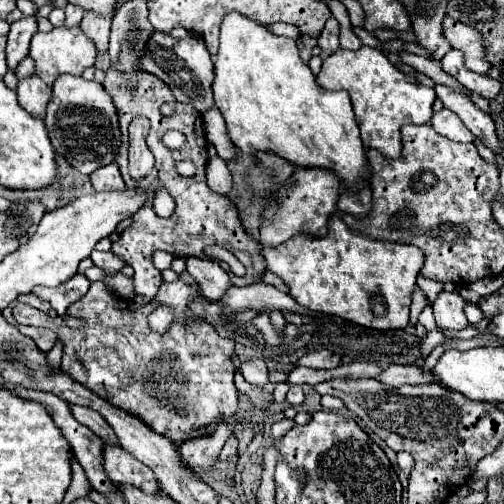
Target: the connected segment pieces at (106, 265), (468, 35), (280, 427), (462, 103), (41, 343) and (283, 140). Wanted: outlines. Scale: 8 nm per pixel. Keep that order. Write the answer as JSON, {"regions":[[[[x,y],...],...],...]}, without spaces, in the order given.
{"regions":[[[[94,251],[90,257],[92,257],[94,265],[96,265],[96,267],[100,267],[102,271],[106,271],[106,273],[118,273],[118,271],[126,265],[126,263],[124,263],[124,259],[116,257],[112,251],[110,251],[110,253]]],[[[450,17],[444,19],[444,35],[448,37],[454,49],[460,49],[466,55],[466,67],[476,73],[488,73],[490,63],[486,61],[486,47],[482,33],[470,25],[454,21]]],[[[284,417],[272,425],[272,437],[274,437],[274,439],[280,439],[280,437],[292,429],[294,425],[295,423],[292,419]]],[[[436,83],[434,91],[436,91],[436,97],[442,101],[442,105],[452,109],[464,121],[464,125],[474,133],[474,137],[480,137],[492,151],[500,153],[498,137],[494,131],[494,121],[490,119],[488,113],[480,111],[466,95],[462,95],[460,91],[456,91],[448,85]]],[[[24,327],[24,333],[28,333],[28,337],[34,339],[34,343],[42,353],[48,353],[58,339],[52,329],[44,329],[44,327]]],[[[230,11],[220,23],[220,47],[212,61],[214,103],[226,119],[230,141],[240,151],[252,153],[272,149],[298,167],[328,167],[338,173],[344,185],[356,185],[360,173],[364,173],[364,169],[370,171],[348,91],[328,91],[320,87],[310,67],[300,59],[294,39],[278,37],[262,23],[252,21],[238,11]]]]}

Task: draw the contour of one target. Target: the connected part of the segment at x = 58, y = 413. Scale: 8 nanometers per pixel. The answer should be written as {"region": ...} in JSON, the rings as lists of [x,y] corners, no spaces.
{"region":[[[16,385],[16,387],[12,387],[12,389],[8,389],[12,395],[16,395],[16,397],[20,397],[20,399],[24,399],[24,401],[36,401],[36,403],[40,403],[44,409],[48,409],[48,413],[52,415],[52,419],[54,419],[54,423],[56,423],[56,427],[62,431],[62,435],[66,437],[66,441],[70,443],[70,447],[72,447],[72,453],[76,455],[76,459],[78,459],[78,463],[84,467],[84,471],[86,471],[86,477],[88,477],[88,481],[90,481],[90,485],[92,485],[92,489],[96,489],[96,491],[100,491],[100,493],[112,493],[112,481],[108,481],[108,477],[104,477],[104,471],[100,469],[100,437],[96,437],[86,425],[82,425],[82,423],[78,423],[74,417],[72,417],[72,413],[70,413],[70,407],[68,407],[68,403],[64,403],[60,397],[56,397],[54,393],[42,393],[42,391],[34,391],[34,389],[28,389],[28,387],[22,387],[22,385]]]}

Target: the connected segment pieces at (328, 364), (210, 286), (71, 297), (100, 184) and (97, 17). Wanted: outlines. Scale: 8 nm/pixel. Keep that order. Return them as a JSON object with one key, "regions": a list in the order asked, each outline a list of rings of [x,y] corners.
{"regions":[[[[316,351],[312,355],[306,355],[298,361],[298,365],[304,367],[312,367],[312,369],[334,369],[336,365],[340,365],[340,355],[332,353],[332,351]]],[[[188,257],[186,259],[188,273],[196,279],[202,295],[208,301],[222,301],[226,291],[232,287],[232,281],[228,273],[212,259],[198,259],[198,257]]],[[[74,275],[72,279],[68,279],[66,283],[58,285],[58,287],[34,287],[32,295],[48,301],[52,305],[52,309],[56,309],[56,313],[60,317],[66,315],[66,309],[70,307],[70,303],[78,301],[90,287],[90,281],[86,275]]],[[[110,163],[110,165],[104,165],[100,169],[96,169],[92,175],[90,175],[90,181],[94,185],[96,191],[118,191],[118,189],[124,189],[124,181],[122,181],[122,175],[120,175],[120,167],[118,163]]],[[[86,11],[84,13],[84,19],[80,23],[80,27],[84,29],[84,33],[96,43],[98,53],[104,53],[106,47],[108,47],[112,17],[114,17],[114,13],[100,15],[100,13],[94,13],[94,11]]]]}

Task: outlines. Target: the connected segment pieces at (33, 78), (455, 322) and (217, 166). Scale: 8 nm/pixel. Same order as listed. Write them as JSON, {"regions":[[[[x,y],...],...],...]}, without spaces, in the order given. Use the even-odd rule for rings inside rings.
{"regions":[[[[36,73],[30,75],[30,77],[26,77],[26,79],[20,79],[16,93],[18,93],[20,105],[26,111],[44,117],[44,105],[48,103],[48,97],[52,93],[50,93],[50,87],[44,85],[44,81]]],[[[454,291],[454,293],[440,293],[438,299],[432,303],[436,325],[440,331],[460,331],[468,327],[468,319],[464,317],[462,307],[466,301]]],[[[214,157],[206,165],[206,179],[208,187],[220,195],[226,195],[232,189],[232,175],[224,163],[224,159]]]]}

